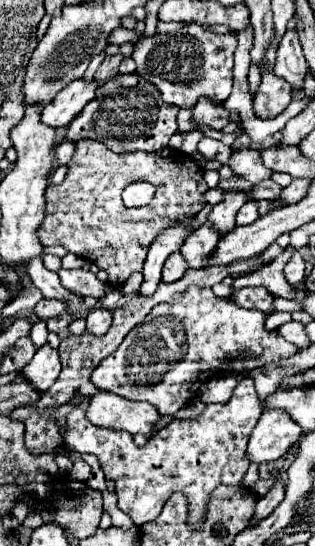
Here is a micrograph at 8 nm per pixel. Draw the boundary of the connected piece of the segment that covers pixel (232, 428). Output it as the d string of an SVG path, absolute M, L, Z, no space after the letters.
M245 378L243 382L239 382L239 386L235 388L231 400L227 404L209 404L205 408L205 412L199 418L189 418L189 420L173 420L171 424L167 424L163 430L157 432L157 436L153 440L149 440L145 446L135 446L131 434L127 432L119 432L119 430L107 430L107 428L99 428L93 426L87 418L85 418L85 410L87 410L87 402L89 398L85 398L69 416L67 416L67 430L59 430L63 442L79 452L79 454L95 454L101 462L101 468L105 472L105 478L115 482L115 494L119 498L117 506L131 516L131 520L137 526L143 526L151 520L155 520L159 516L159 512L163 510L163 504L167 502L167 498L181 490L187 500L189 500L189 512L197 518L201 518L205 514L209 496L213 492L213 488L217 484L241 484L243 476L249 468L247 462L247 440L251 430L255 428L259 416L261 416L261 404L255 392L255 386L251 382L251 378Z

